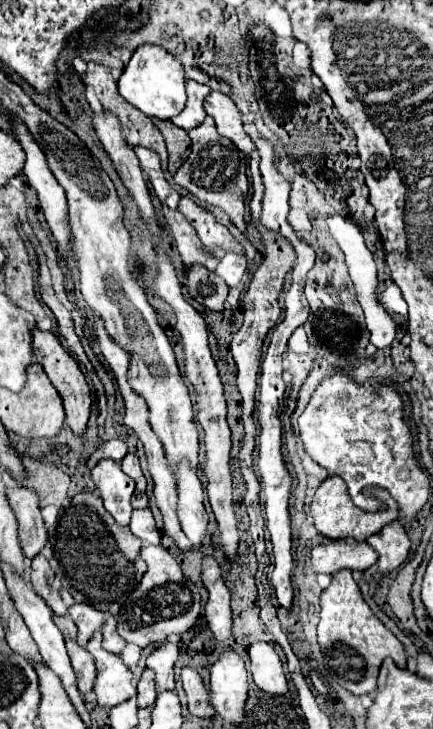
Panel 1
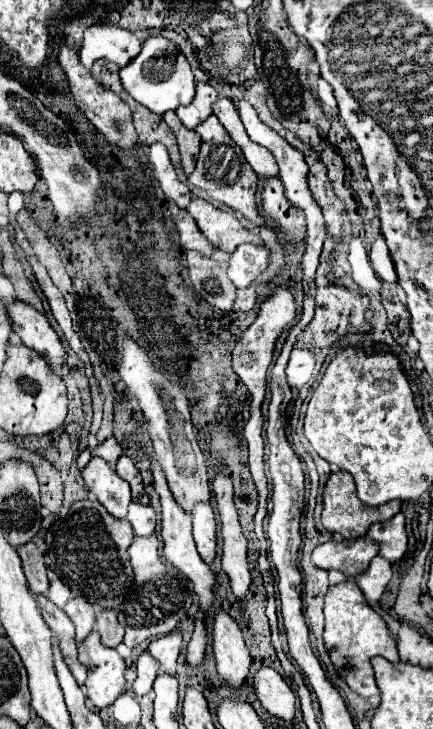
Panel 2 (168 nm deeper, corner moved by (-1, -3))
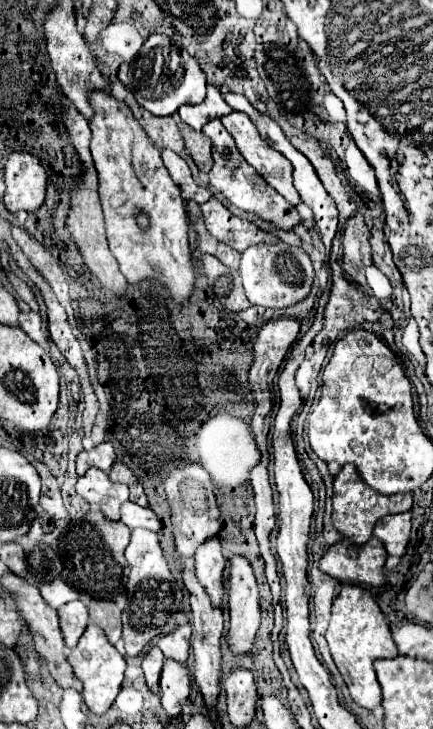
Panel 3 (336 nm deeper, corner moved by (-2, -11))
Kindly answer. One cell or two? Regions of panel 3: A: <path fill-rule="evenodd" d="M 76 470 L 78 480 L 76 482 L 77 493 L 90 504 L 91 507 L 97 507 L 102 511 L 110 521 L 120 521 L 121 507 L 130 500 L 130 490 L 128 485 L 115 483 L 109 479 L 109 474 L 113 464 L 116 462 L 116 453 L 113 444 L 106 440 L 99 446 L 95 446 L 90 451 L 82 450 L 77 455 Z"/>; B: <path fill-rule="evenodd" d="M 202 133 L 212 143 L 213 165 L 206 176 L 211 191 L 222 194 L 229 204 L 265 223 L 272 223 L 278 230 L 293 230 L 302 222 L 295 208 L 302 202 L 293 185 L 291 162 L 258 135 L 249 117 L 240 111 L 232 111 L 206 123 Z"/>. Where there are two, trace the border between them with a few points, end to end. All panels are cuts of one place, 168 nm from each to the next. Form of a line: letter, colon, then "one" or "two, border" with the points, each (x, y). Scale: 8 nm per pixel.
A: two, border (107, 474), (100, 468), (91, 467), (78, 476)
B: two, border (220, 119), (240, 154), (271, 186), (294, 206)

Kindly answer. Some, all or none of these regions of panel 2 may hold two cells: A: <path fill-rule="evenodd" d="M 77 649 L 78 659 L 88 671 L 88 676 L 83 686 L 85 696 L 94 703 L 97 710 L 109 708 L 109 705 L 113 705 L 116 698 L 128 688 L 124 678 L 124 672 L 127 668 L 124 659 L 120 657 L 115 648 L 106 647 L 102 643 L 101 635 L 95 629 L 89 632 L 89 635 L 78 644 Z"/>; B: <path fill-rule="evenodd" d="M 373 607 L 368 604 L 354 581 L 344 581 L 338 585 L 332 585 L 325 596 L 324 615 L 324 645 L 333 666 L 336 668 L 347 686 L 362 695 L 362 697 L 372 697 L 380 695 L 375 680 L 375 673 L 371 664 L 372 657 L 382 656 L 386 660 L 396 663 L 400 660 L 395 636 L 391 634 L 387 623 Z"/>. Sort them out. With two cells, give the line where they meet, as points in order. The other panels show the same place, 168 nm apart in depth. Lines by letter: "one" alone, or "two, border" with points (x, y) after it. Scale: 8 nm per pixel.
A: one
B: one

